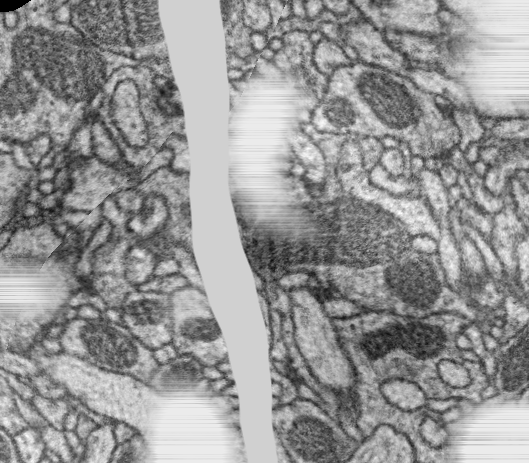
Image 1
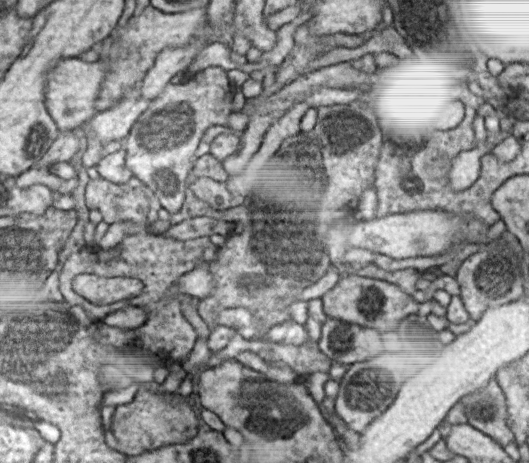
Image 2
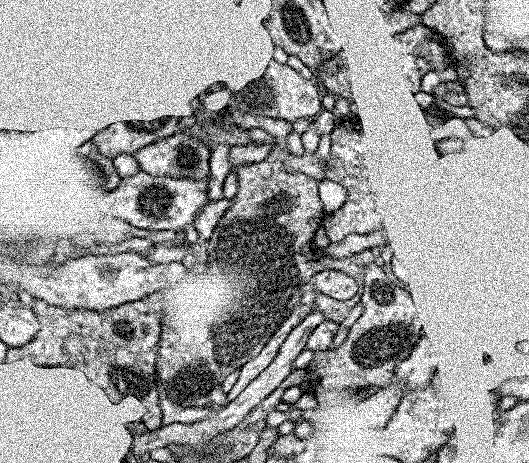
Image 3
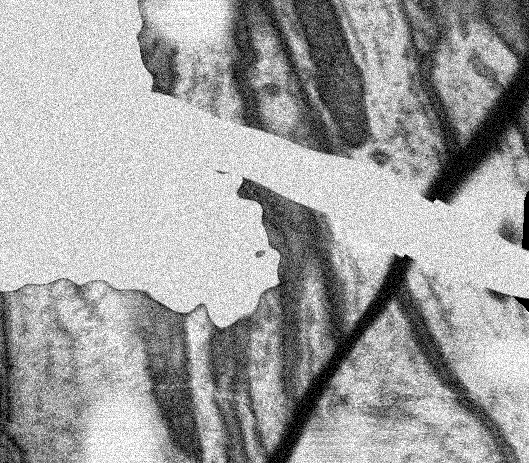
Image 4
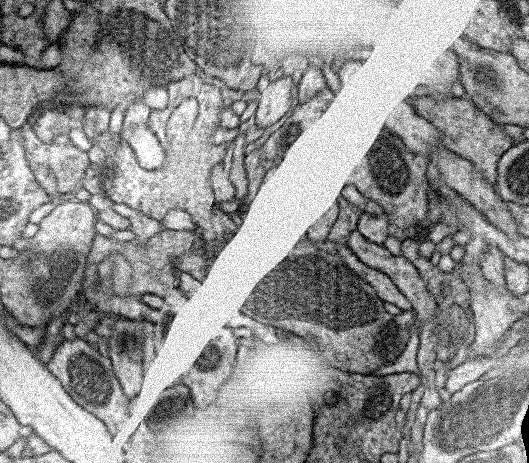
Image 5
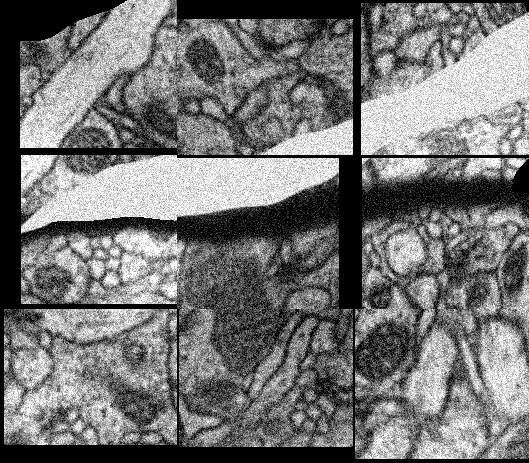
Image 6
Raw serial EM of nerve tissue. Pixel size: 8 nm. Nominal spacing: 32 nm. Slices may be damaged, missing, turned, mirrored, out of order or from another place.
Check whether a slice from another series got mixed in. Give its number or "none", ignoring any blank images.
4

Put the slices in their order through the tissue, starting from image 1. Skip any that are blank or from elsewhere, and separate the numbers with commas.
1, 2, 3, 5, 6

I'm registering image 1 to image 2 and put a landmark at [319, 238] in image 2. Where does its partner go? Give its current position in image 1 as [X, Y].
[297, 267]

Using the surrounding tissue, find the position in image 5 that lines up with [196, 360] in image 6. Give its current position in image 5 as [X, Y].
[352, 348]

